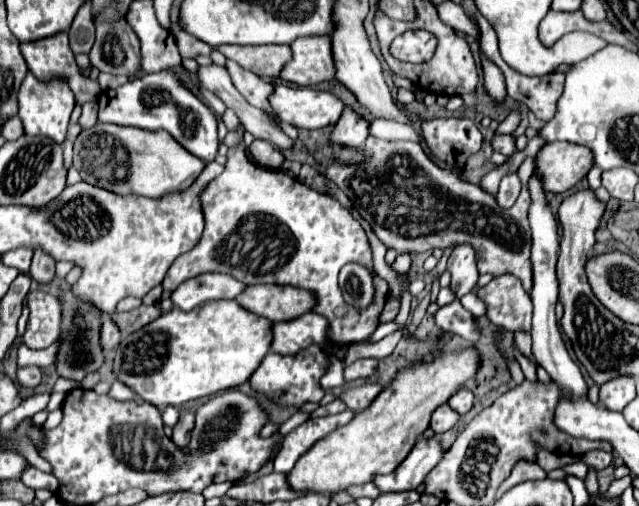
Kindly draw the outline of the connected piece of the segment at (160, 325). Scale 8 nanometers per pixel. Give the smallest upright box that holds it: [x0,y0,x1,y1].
[114,300,272,408]

